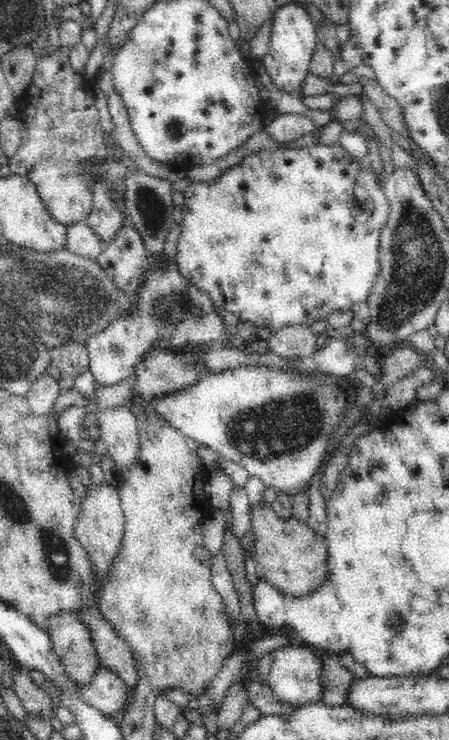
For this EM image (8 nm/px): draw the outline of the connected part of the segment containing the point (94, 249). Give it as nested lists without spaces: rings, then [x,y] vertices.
[[[87,221],[67,225],[67,250],[74,254],[96,261],[102,254],[106,242],[103,242],[98,232]]]

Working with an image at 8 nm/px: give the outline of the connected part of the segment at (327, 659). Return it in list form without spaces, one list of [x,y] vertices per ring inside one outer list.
[[[328,653],[322,656],[323,661],[323,703],[328,706],[344,706],[348,704],[350,688],[354,686],[355,676],[345,669],[338,660],[337,653]]]

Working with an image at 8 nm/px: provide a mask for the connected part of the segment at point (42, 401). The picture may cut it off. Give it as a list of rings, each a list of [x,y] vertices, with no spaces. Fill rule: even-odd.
[[[46,372],[32,384],[25,396],[35,416],[52,417],[52,408],[54,408],[54,402],[61,390],[58,383]]]

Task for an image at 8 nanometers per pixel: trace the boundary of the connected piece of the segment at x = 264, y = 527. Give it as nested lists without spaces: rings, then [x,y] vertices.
[[[271,503],[251,505],[251,530],[256,535],[256,546],[251,557],[259,568],[263,580],[286,595],[303,597],[317,591],[328,579],[330,555],[328,541],[318,536],[306,522],[292,517],[282,520],[272,510]]]

